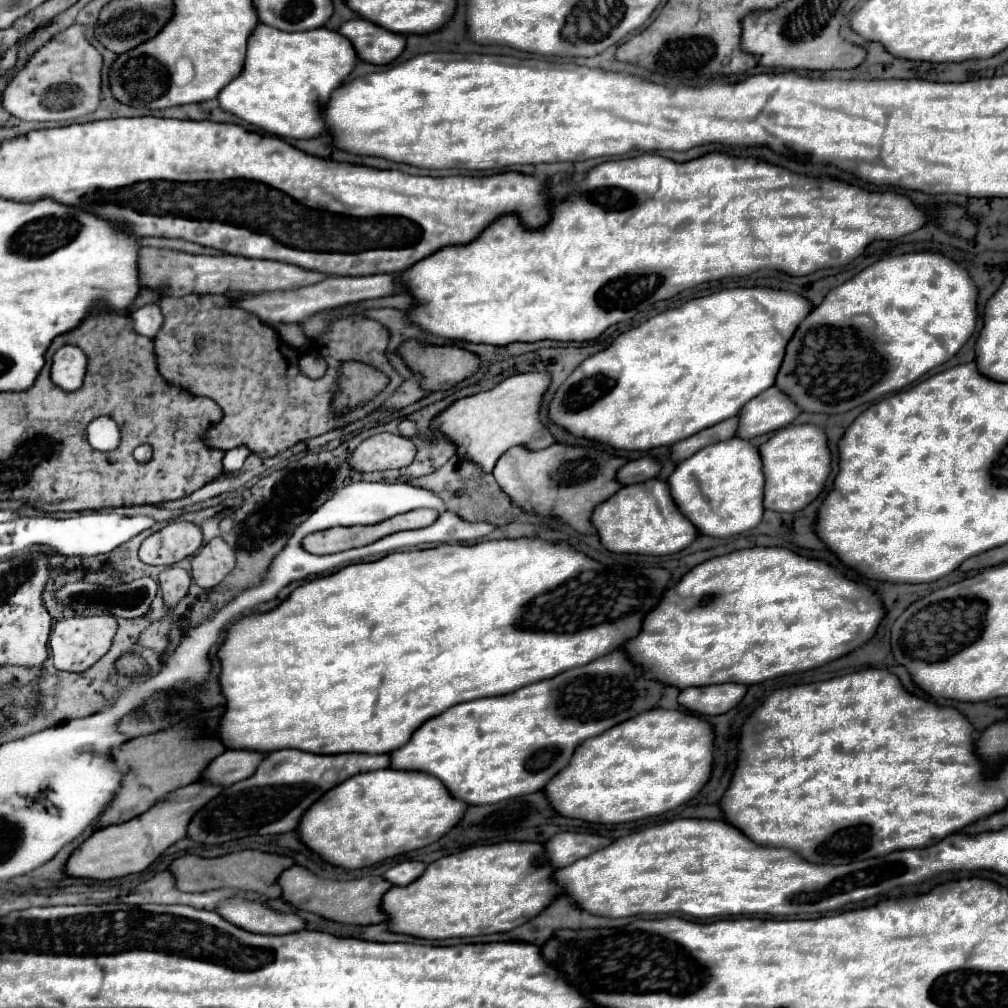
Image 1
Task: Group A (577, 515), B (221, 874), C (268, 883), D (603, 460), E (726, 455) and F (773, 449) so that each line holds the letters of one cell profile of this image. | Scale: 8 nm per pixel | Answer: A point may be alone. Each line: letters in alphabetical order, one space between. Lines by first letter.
A D
B C
E
F

